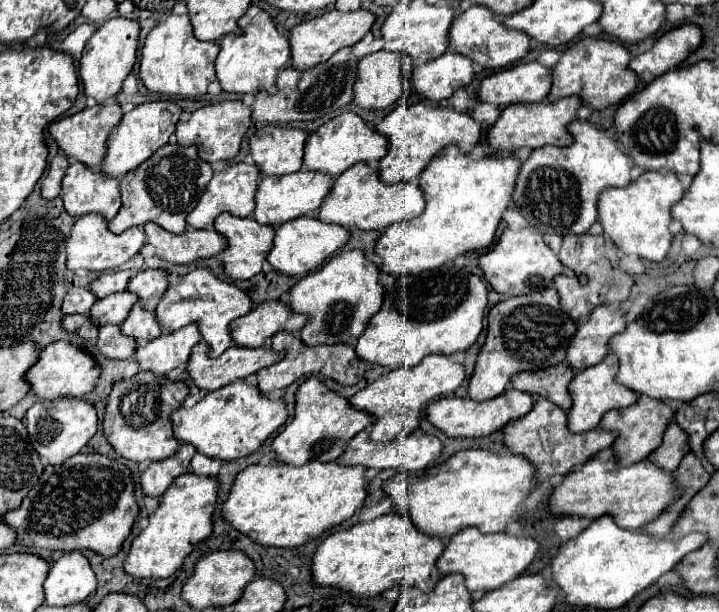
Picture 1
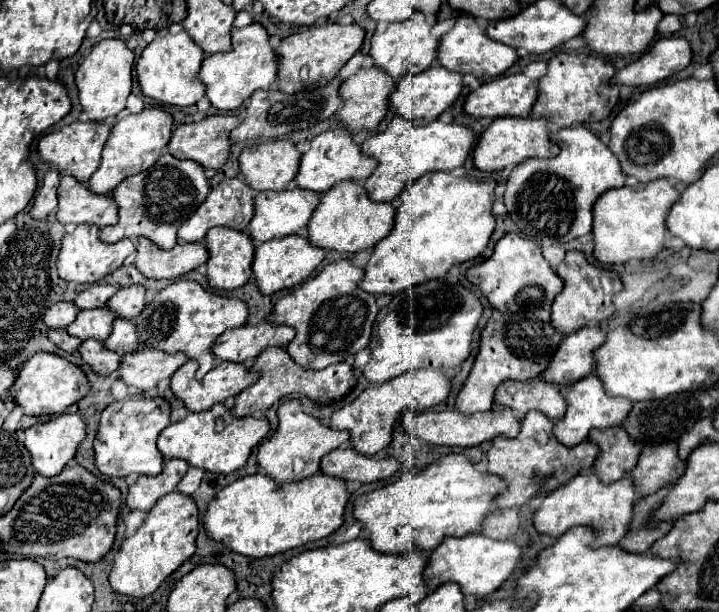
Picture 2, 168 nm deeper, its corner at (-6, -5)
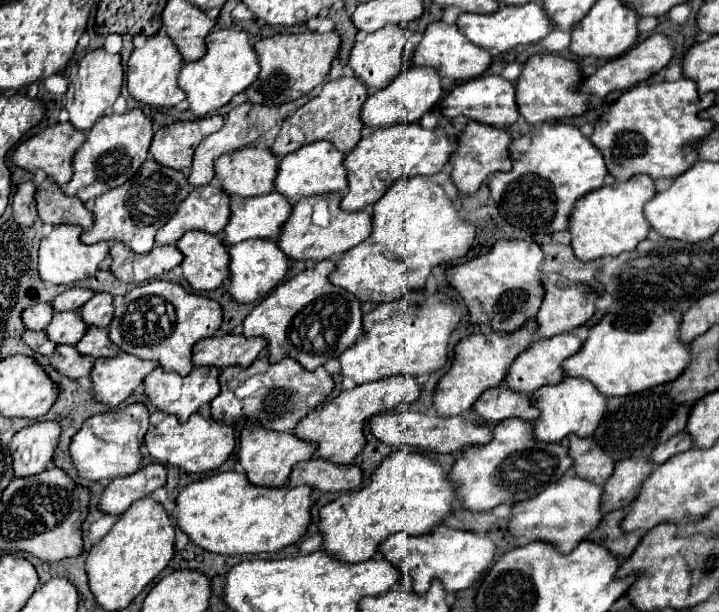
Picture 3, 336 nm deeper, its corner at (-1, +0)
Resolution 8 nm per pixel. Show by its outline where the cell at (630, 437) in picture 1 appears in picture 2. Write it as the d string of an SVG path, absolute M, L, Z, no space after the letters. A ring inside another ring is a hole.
M613 426L605 430L591 430L589 440L601 448L601 454L595 462L595 474L605 484L631 474L639 460L641 444L633 444L625 428Z

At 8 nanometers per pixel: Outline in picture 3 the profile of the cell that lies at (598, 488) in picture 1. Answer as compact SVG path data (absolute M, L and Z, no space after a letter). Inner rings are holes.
M568 471L560 481L548 485L540 495L512 505L512 517L508 521L508 531L512 537L524 537L528 541L552 543L560 553L570 553L578 543L586 539L590 531L600 525L600 495L602 487L580 479L576 473Z

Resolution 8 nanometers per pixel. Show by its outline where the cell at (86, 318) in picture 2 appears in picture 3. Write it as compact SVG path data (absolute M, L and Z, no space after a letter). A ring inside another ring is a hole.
M64 311L54 313L50 325L46 327L46 335L52 343L64 343L64 345L76 345L86 331L86 323L80 319L80 313L76 311Z

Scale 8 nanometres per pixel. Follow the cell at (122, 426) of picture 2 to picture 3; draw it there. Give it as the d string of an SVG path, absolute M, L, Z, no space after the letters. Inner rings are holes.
M142 403L126 405L116 411L100 413L84 421L82 429L72 437L70 455L74 469L80 477L90 481L110 481L116 477L132 475L140 469L142 439L148 431L148 409Z

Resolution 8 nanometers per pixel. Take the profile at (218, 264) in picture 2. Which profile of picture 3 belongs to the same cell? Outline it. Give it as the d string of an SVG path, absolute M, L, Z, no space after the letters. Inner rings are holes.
M188 231L176 247L184 255L180 263L184 279L194 291L218 289L228 279L228 251L218 235Z

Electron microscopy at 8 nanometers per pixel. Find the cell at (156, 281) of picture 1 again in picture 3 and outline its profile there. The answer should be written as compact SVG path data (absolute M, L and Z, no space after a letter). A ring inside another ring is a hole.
M94 293L92 299L84 303L84 307L80 307L80 317L84 319L86 325L96 325L100 329L106 329L114 313L112 301L114 297L108 293Z

